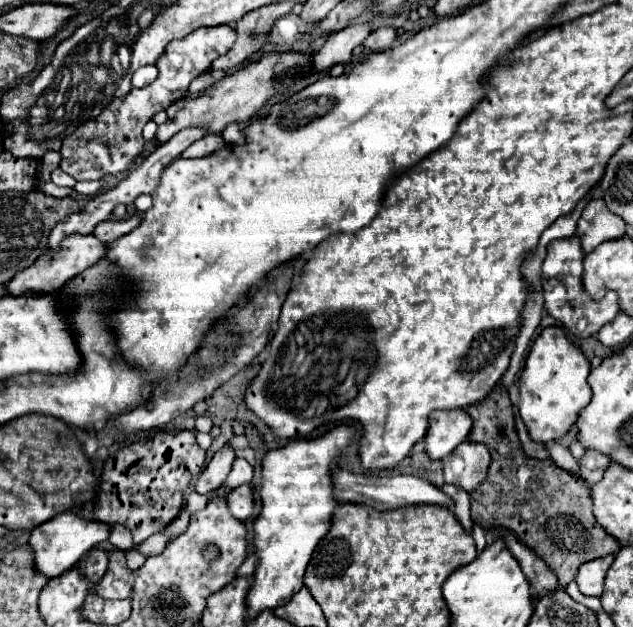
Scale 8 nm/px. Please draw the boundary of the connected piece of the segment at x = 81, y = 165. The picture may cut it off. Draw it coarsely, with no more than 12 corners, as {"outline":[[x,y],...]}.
{"outline":[[231,26],[169,42],[159,78],[63,138],[59,165],[87,181],[129,170],[143,126],[235,42]]}

